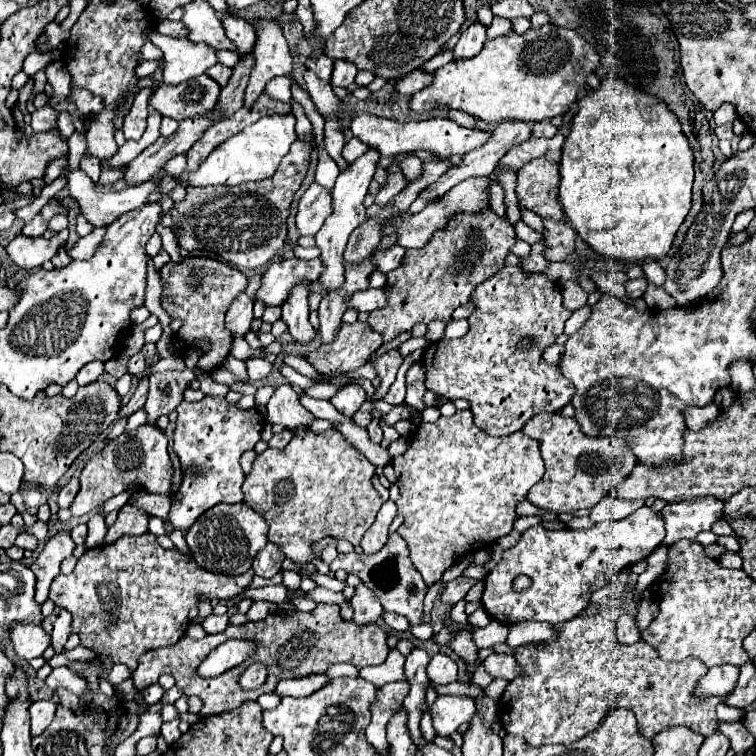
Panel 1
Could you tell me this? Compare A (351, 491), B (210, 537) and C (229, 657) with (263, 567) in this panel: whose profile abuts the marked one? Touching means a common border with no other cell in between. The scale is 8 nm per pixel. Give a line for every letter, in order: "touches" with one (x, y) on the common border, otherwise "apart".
A: touches (279, 547)
B: touches (257, 554)
C: apart

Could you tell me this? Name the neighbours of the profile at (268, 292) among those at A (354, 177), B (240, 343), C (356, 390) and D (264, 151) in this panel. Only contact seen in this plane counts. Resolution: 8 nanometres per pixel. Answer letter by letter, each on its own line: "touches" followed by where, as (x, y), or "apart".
A: touches (322, 267)
B: apart
C: apart
D: apart

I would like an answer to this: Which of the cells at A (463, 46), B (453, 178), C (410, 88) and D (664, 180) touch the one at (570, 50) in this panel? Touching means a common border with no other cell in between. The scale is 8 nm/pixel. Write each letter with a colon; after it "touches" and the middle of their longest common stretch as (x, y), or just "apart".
A: touches (474, 55)
B: touches (515, 120)
C: touches (424, 87)
D: touches (581, 95)

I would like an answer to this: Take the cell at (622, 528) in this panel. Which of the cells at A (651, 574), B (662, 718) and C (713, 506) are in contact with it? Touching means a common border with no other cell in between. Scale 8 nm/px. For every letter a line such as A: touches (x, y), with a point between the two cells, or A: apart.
A: touches (653, 550)
B: touches (566, 621)
C: touches (664, 526)

